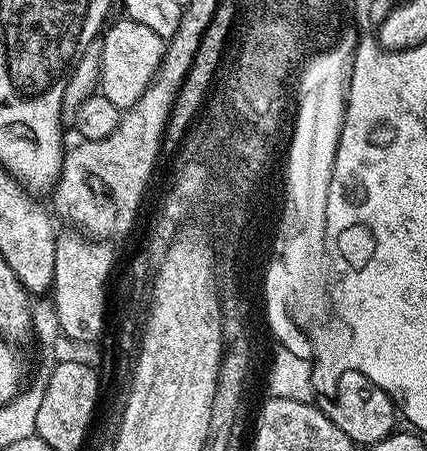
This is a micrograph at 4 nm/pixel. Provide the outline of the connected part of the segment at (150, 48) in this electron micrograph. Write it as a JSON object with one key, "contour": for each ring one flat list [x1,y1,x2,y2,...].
{"contour":[[120,18,116,24,108,23,98,47,101,54,98,91,120,110,133,106,133,102,137,102,137,98,141,98,141,94,145,94,145,90,153,82,163,61,164,47,165,41,153,34,149,26,141,26,141,22]]}

